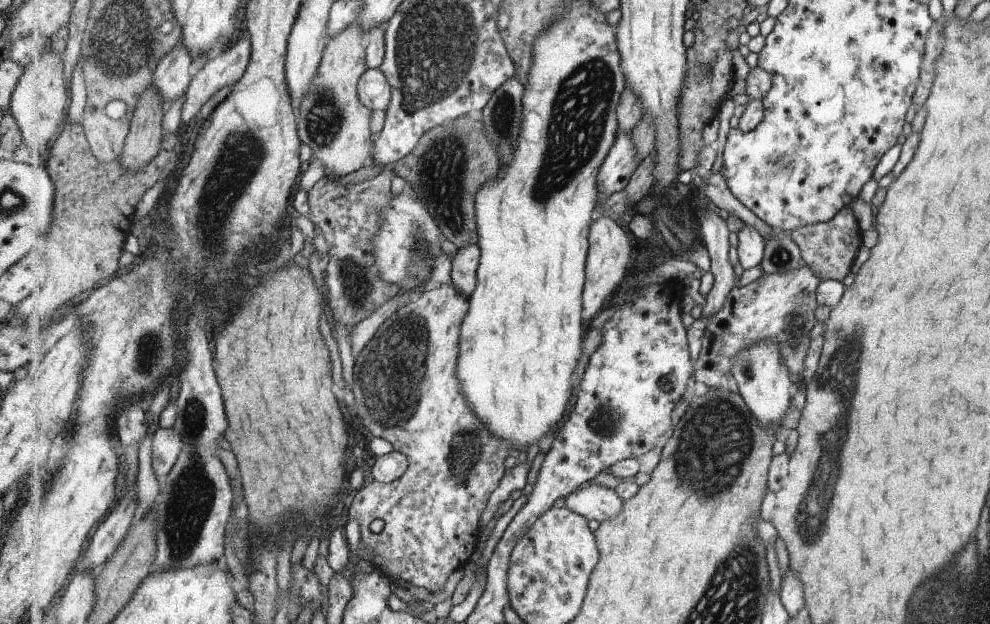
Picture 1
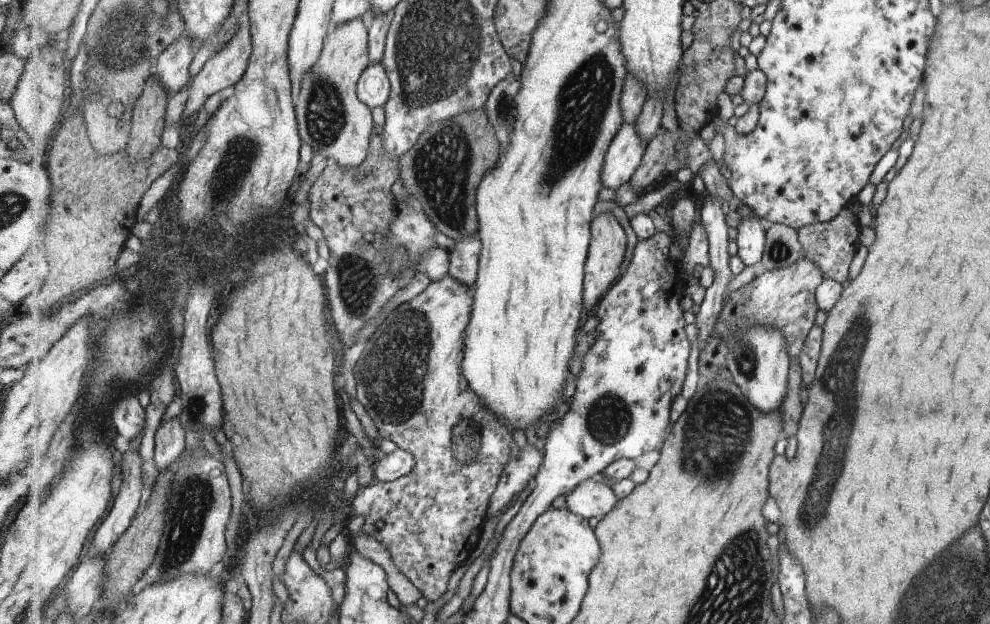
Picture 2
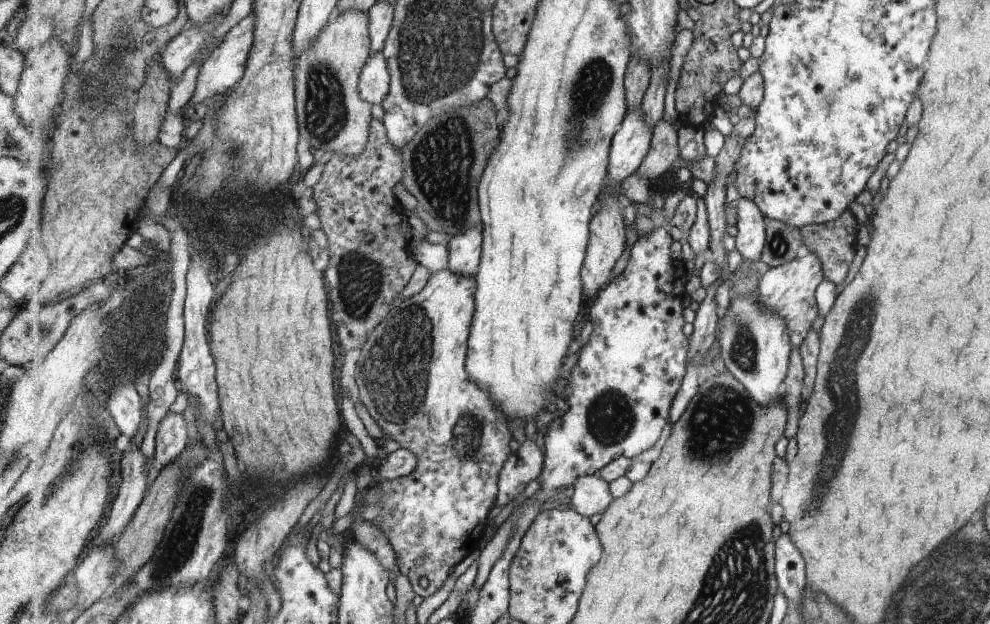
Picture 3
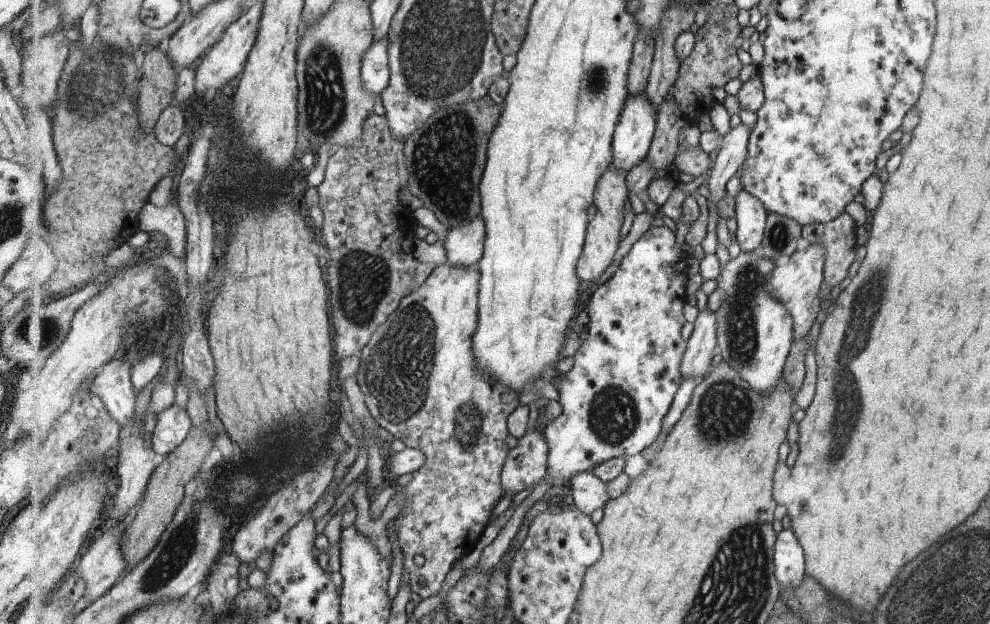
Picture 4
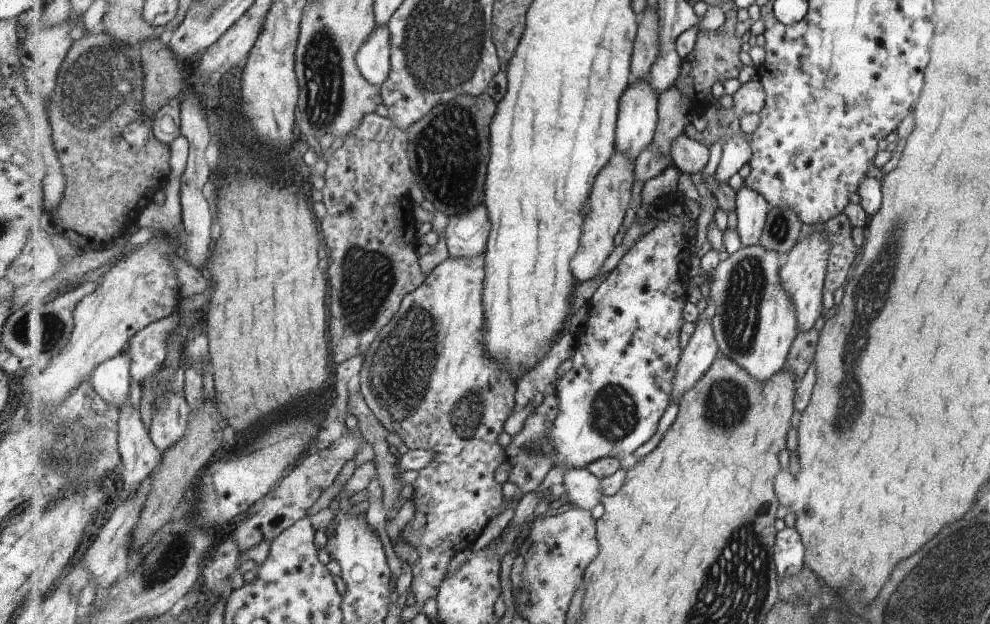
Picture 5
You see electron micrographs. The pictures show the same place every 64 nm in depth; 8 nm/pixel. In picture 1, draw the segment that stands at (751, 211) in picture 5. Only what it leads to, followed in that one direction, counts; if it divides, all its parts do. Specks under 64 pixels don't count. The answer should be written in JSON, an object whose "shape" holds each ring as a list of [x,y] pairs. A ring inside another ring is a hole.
{"shape":[[[743,225],[738,232],[737,252],[743,268],[755,268],[762,264],[767,240],[753,225]]]}

